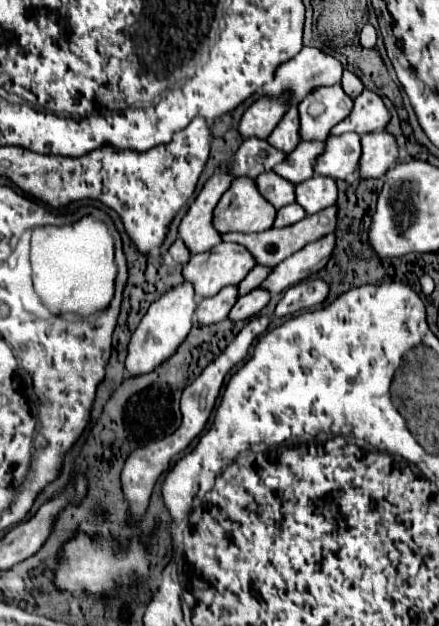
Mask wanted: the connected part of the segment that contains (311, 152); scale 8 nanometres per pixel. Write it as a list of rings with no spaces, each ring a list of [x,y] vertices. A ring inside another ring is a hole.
[[[314,141],[314,143],[300,143],[284,163],[274,167],[274,173],[280,177],[292,181],[294,185],[314,177],[314,159],[322,155],[322,147],[326,147],[324,141]]]

